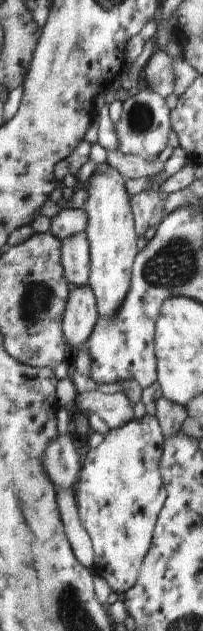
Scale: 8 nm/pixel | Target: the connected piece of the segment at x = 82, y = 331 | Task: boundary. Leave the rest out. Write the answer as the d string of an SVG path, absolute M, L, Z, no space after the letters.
M89 285L72 287L62 318L62 332L67 344L77 351L90 338L99 314L96 299Z

